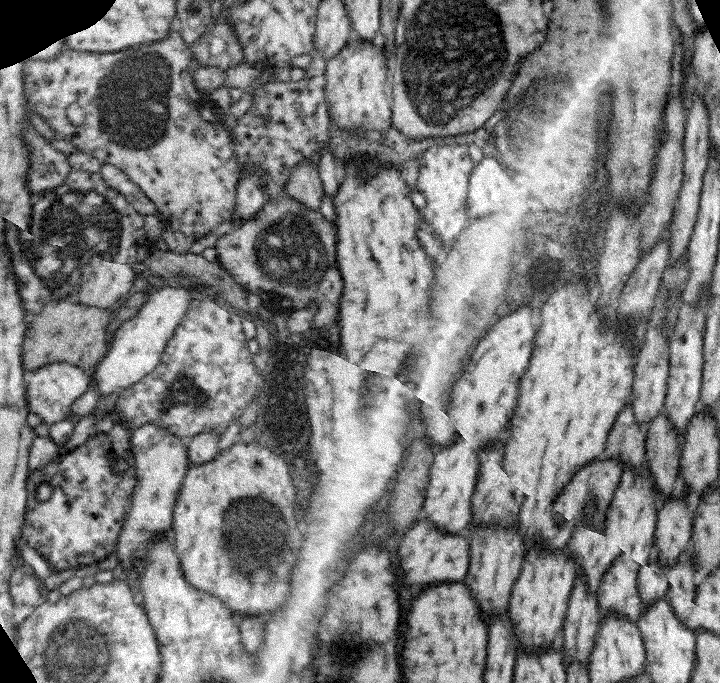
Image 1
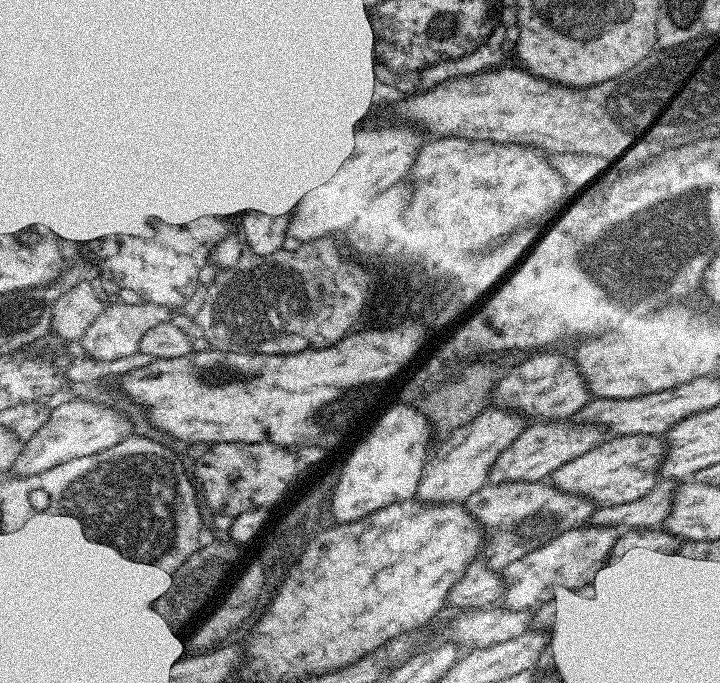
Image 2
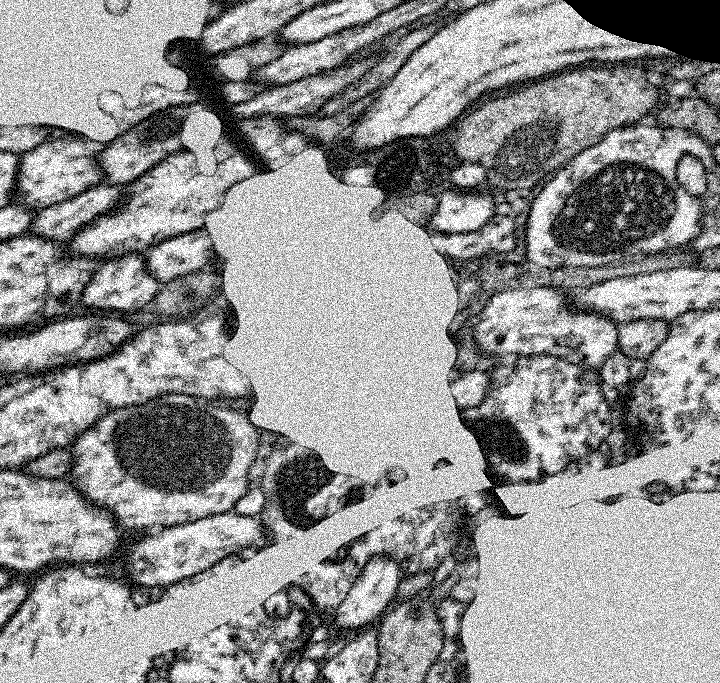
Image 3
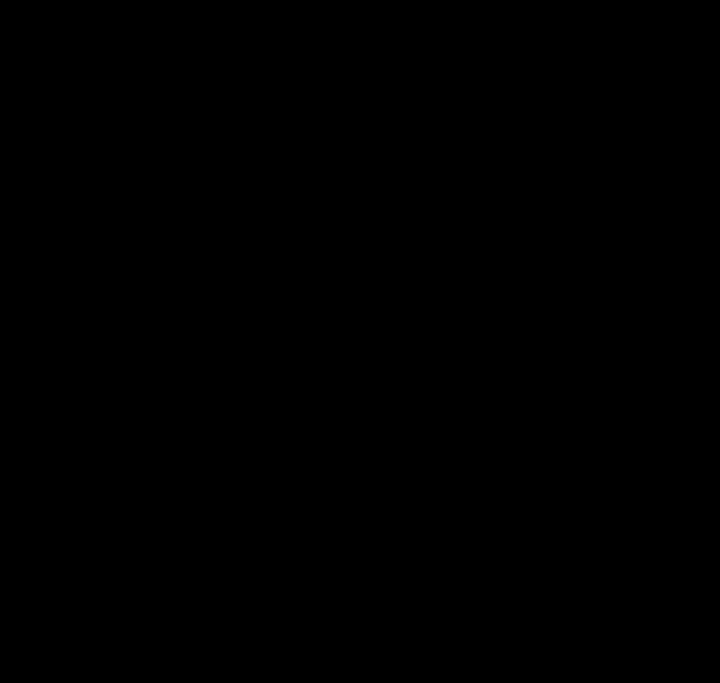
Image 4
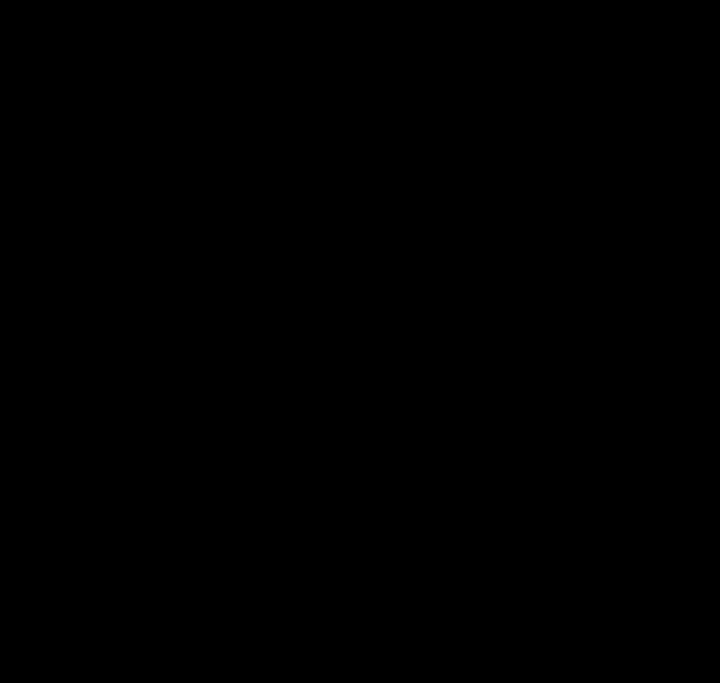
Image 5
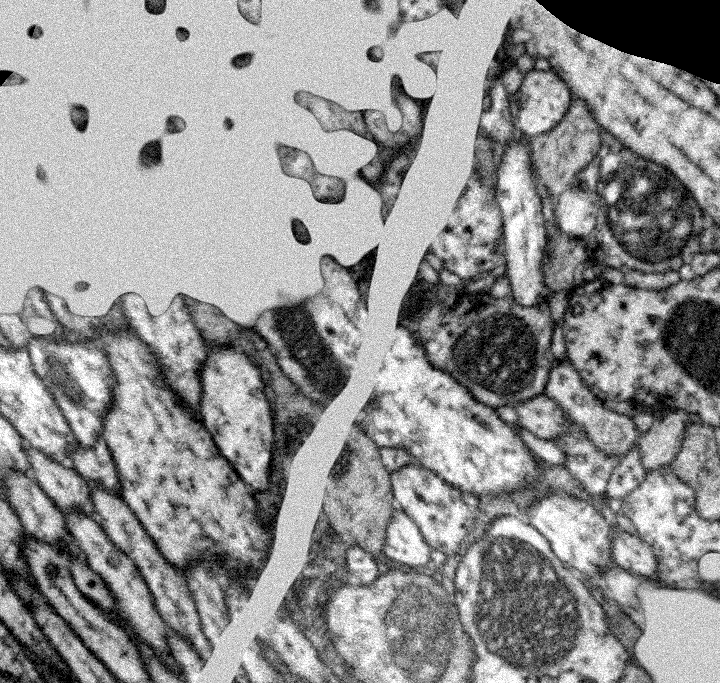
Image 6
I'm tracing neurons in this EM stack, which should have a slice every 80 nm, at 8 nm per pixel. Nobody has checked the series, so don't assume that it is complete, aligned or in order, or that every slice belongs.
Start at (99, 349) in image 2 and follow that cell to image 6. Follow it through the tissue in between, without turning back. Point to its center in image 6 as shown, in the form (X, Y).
(612, 433)

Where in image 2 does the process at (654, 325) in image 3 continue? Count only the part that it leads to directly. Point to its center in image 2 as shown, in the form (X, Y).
(25, 420)

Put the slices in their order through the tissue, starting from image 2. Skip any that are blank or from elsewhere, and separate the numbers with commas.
2, 6, 1, 3

